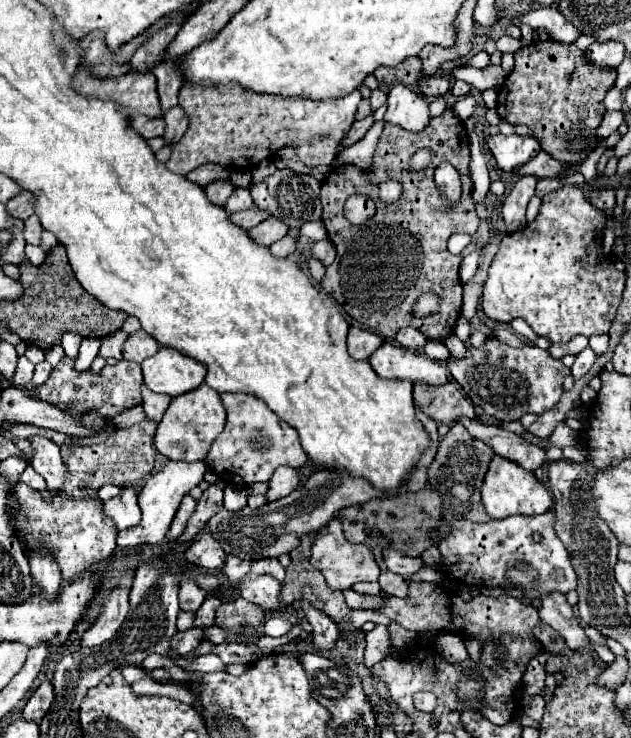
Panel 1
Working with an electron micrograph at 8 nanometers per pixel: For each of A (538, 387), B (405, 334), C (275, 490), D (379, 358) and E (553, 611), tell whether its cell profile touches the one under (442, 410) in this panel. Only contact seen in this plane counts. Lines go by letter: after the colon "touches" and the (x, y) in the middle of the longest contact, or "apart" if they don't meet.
A: touches (469, 399)
B: apart
C: apart
D: touches (430, 384)
E: apart

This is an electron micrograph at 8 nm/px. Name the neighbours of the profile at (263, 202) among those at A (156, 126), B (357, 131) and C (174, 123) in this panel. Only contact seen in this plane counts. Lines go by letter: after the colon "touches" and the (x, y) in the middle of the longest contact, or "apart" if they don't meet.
A: apart
B: apart
C: apart

